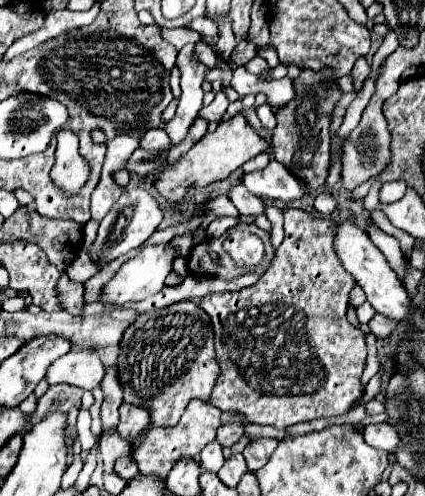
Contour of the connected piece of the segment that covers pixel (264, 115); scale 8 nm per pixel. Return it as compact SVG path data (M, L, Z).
M265 103L256 108L255 112L257 113L264 128L268 130L273 130L276 127L277 125L276 117L273 114L271 106L268 103Z

